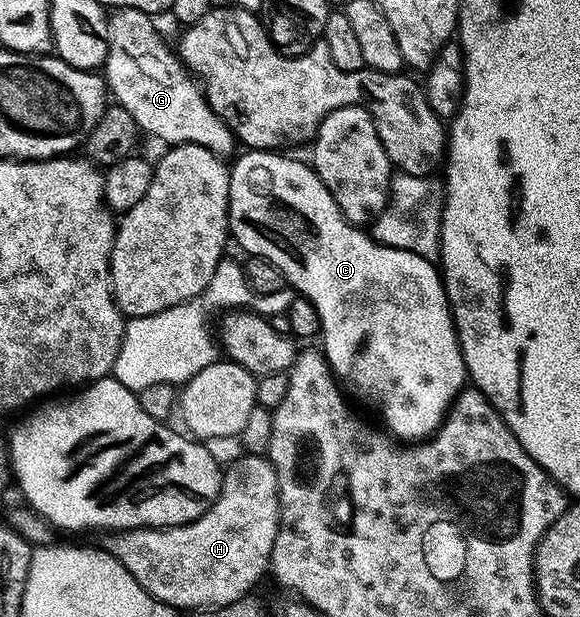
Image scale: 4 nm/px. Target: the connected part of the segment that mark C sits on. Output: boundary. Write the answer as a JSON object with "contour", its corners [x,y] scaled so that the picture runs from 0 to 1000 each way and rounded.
{"contour":[[[424,243],[422,251],[410,250],[395,271],[395,378],[400,392],[410,394],[422,405],[424,415],[457,418],[467,431],[478,431],[481,442],[491,451],[493,460],[517,483],[536,488],[550,507],[553,522],[552,561],[557,564],[560,583],[574,600],[574,606],[598,629],[600,639],[638,653],[657,671],[662,697],[684,715],[731,715],[759,692],[767,681],[767,668],[781,656],[788,639],[798,632],[805,621],[805,603],[795,561],[788,551],[788,533],[781,528],[781,511],[774,506],[774,485],[767,480],[767,460],[760,451],[755,428],[745,420],[731,420],[712,408],[695,404],[664,400],[650,394],[634,373],[600,361],[578,332],[578,319],[557,300],[557,293],[543,282],[531,263],[517,264],[512,258],[497,258],[491,248],[478,245],[433,245]]]}

